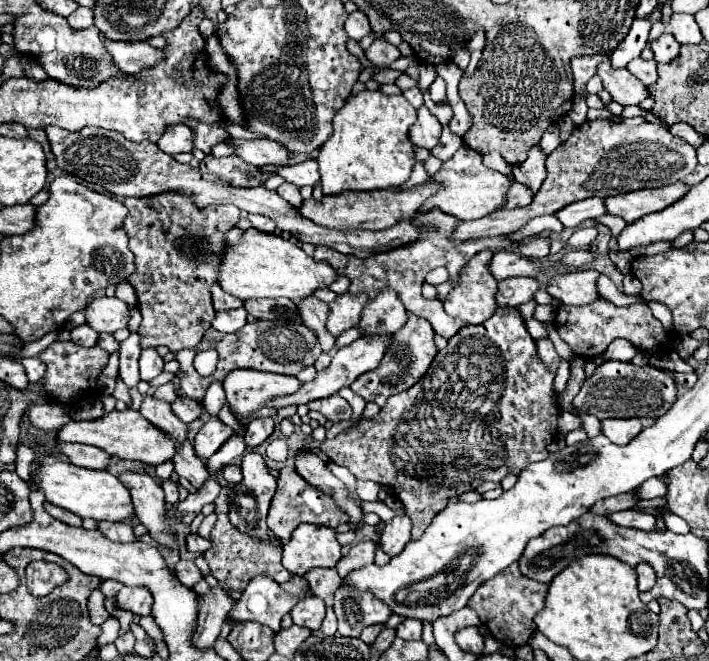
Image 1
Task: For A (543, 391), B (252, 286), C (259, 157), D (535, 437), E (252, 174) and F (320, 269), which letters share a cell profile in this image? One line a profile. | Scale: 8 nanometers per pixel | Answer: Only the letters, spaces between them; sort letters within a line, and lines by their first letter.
A D
B F
C
E

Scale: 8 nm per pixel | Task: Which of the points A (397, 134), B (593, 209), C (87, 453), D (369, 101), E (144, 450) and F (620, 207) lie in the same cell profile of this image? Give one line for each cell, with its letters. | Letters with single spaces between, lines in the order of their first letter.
A D
B
C
E
F

